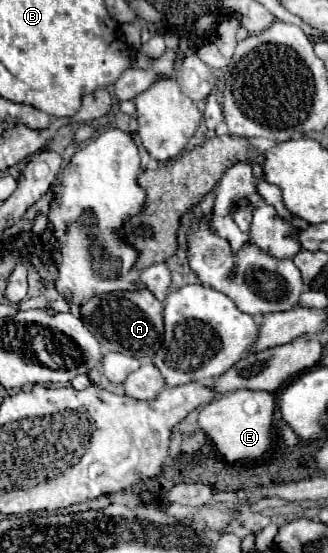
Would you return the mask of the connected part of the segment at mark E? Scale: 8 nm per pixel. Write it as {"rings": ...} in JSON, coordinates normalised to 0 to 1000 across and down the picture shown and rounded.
{"rings":[[[726,703],[665,718],[652,729],[634,729],[604,747],[610,776],[646,794],[665,819],[695,834],[780,834],[811,823],[829,805],[829,754],[835,754],[835,714],[817,707],[762,707]]]}

